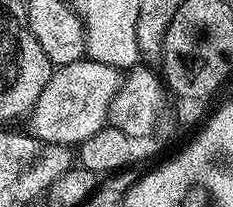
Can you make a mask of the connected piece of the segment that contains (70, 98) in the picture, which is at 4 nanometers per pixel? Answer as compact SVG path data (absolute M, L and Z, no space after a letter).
M87 56L74 64L55 67L46 88L42 88L42 96L38 96L27 115L27 129L42 141L67 148L79 147L82 140L94 136L94 132L106 125L110 100L120 87L121 77L119 69L96 63Z

